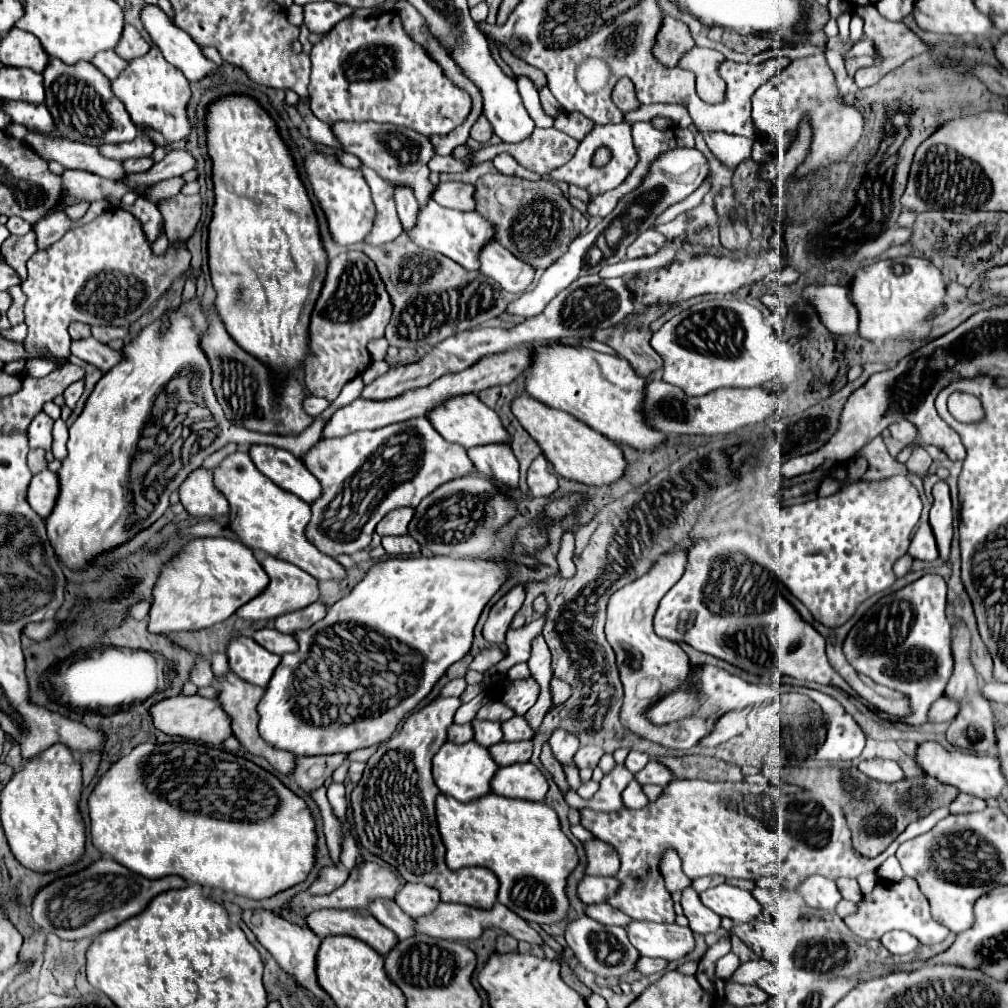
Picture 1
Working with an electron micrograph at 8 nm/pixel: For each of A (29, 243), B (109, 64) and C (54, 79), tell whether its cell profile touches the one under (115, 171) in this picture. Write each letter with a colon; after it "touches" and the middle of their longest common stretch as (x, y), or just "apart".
A: apart
B: apart
C: touches (82, 142)

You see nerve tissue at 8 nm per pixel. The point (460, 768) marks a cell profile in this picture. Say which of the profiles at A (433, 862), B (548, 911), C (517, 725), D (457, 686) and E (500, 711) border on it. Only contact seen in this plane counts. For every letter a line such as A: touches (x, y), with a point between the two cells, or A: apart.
A: touches (431, 767)
B: touches (463, 801)
C: apart
D: apart
E: apart

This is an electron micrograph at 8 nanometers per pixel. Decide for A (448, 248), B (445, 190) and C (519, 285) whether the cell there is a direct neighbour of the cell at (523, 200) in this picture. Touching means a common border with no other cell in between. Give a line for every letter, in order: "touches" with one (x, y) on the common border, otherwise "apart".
A: touches (489, 222)
B: touches (474, 197)
C: touches (514, 254)

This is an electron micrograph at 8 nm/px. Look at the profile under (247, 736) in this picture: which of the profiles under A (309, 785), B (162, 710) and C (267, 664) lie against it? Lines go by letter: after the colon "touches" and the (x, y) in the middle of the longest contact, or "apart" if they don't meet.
A: touches (294, 765)
B: touches (227, 715)
C: touches (245, 680)

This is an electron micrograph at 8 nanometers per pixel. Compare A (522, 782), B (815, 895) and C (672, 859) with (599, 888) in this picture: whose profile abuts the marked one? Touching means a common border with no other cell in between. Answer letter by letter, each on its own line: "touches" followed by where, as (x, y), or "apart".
A: apart
B: touches (617, 889)
C: apart

